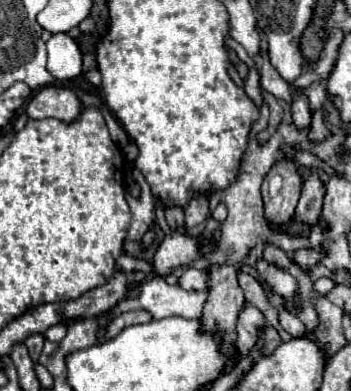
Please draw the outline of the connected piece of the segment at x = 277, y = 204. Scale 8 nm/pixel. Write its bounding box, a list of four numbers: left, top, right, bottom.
[261,158,303,224]

